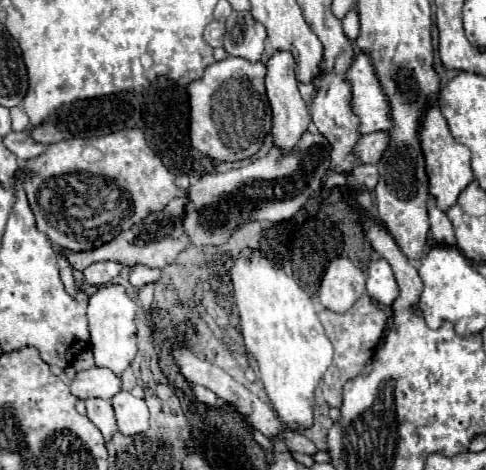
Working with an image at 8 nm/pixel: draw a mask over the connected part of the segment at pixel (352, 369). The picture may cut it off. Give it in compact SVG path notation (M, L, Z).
M363 296L359 298L359 302L349 308L347 312L343 314L337 314L337 312L331 312L331 310L323 310L319 314L319 320L327 332L327 338L331 340L333 348L335 348L335 358L333 358L333 364L327 368L325 372L325 388L323 388L323 396L327 400L329 406L341 406L341 390L343 390L343 384L351 378L355 378L363 366L371 360L373 352L375 352L375 346L379 344L381 336L383 336L383 330L385 330L385 324L387 324L387 316L381 308L377 308L369 296Z

